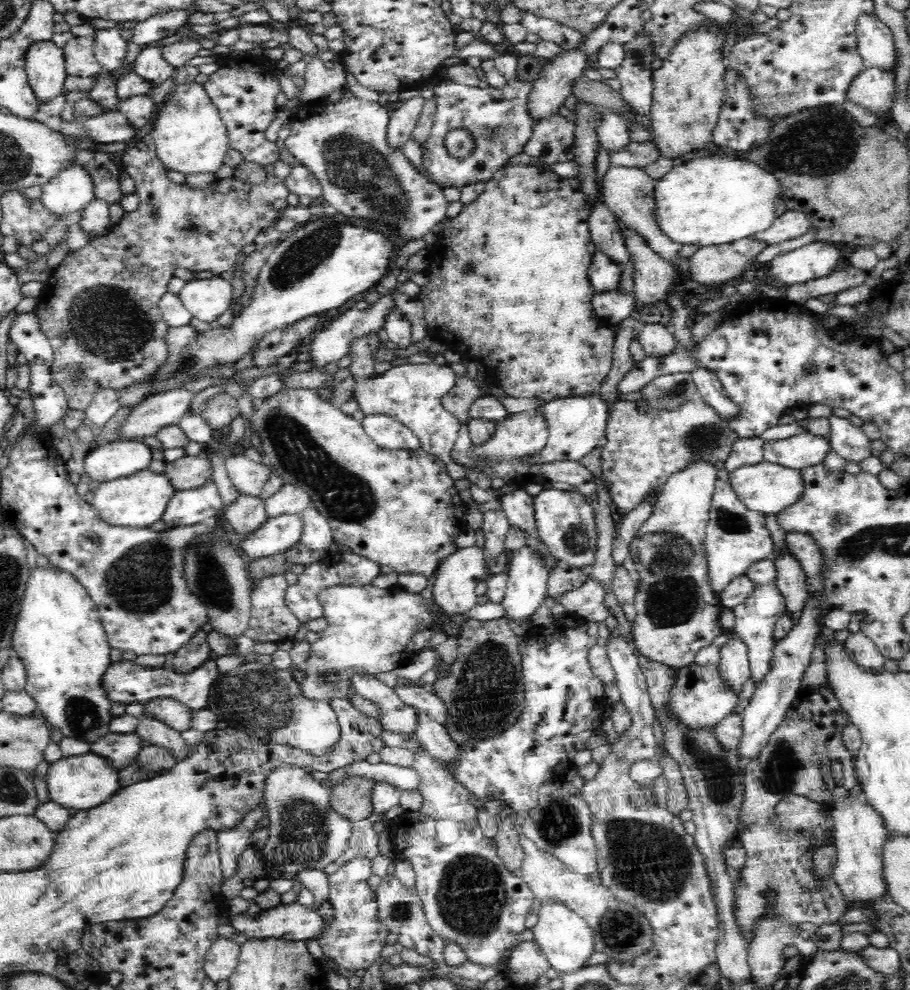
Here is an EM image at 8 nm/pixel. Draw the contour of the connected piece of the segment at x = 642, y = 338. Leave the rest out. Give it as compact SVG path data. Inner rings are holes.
M652 323L643 325L637 339L644 347L645 356L665 357L678 348L678 341L664 325Z

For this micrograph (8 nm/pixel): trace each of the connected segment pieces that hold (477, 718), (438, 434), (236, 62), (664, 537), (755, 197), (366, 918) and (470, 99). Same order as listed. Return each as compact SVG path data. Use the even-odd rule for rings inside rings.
M505 617L485 622L466 620L461 626L458 643L457 658L447 674L438 675L434 682L433 693L448 707L448 718L444 722L446 733L460 745L460 748L466 748L470 740L482 741L488 737L500 736L515 725L516 719L525 707L525 683L519 651L520 637L514 634Z
M378 333L364 335L352 342L348 356L352 356L349 365L350 372L354 375L355 382L352 397L358 402L359 410L364 416L370 414L387 414L407 426L420 441L420 449L428 454L436 455L446 464L448 475L452 479L462 479L466 476L463 465L456 463L451 455L456 444L458 430L461 422L448 412L442 405L442 397L454 386L454 380L460 370L448 364L436 365L436 368L392 368L388 372L376 374L376 358L374 354L381 348Z
M232 49L230 53L218 57L218 70L204 82L204 91L212 99L212 105L220 111L220 119L227 127L229 148L238 150L246 162L262 166L273 164L279 160L280 154L278 146L274 142L268 142L265 136L280 110L276 106L276 98L282 88L273 62L260 52L256 55L252 51L240 52ZM266 61L271 65L266 66Z
M694 459L670 474L654 502L652 514L640 526L630 546L631 558L640 574L638 593L634 601L638 615L632 626L635 650L652 662L664 662L676 669L694 663L696 650L712 645L712 640L723 633L720 618L724 606L721 598L712 591L704 545L714 482L718 480L716 472L714 463L707 459Z
M705 153L705 154L695 154L689 157L685 157L681 161L672 167L672 170L662 176L659 179L653 179L654 181L654 198L656 198L656 203L654 203L653 213L656 219L657 228L660 228L660 232L664 233L664 236L672 239L676 243L683 244L698 244L700 247L712 246L720 244L730 244L731 242L742 240L742 238L748 238L758 234L760 230L766 230L774 219L776 219L776 204L779 200L780 194L780 182L776 182L776 176L774 174L766 172L762 167L754 164L752 161L746 159L740 159L738 157L732 157L730 155L721 153Z
M353 858L344 862L338 870L329 877L328 900L333 906L332 922L323 930L317 940L324 955L346 970L357 971L360 968L370 968L380 956L386 944L386 936L390 934L384 924L376 920L378 895L368 885L372 876L370 858Z
M446 78L440 84L436 85L436 88L434 88L436 100L434 125L428 141L420 144L423 155L423 166L425 166L425 170L431 175L432 182L442 187L442 190L450 188L450 186L461 190L466 184L472 184L477 181L488 182L488 179L492 178L492 175L497 170L504 167L517 154L523 153L524 146L530 140L533 127L535 126L535 120L532 119L530 108L532 85L534 83L531 80L518 78L508 80L508 84L501 90L491 88L491 86L484 89L478 86L460 85ZM456 128L468 130L474 138L476 149L468 154L466 158L452 158L452 156L446 153L446 147L444 147L446 134L452 132L452 130L456 130Z

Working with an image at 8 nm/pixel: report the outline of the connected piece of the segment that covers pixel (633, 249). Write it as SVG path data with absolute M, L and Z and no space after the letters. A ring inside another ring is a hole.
M616 219L620 233L624 235L624 242L628 247L630 260L634 263L633 292L637 302L646 308L663 302L674 280L676 270L668 260L658 256L646 244L645 238L636 234L633 228L628 228L621 220Z

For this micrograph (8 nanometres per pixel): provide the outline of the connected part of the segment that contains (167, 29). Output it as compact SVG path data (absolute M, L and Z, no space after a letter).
M188 9L168 10L148 17L144 22L136 23L134 34L128 42L132 44L145 44L156 42L166 36L173 35L180 26L188 23Z

